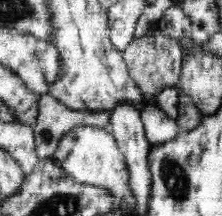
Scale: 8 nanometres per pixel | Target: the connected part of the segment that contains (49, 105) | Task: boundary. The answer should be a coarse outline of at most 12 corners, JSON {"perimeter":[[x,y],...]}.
{"perimeter":[[49,93],[38,97],[37,154],[51,159],[73,128],[111,131],[106,110],[71,110]]}

